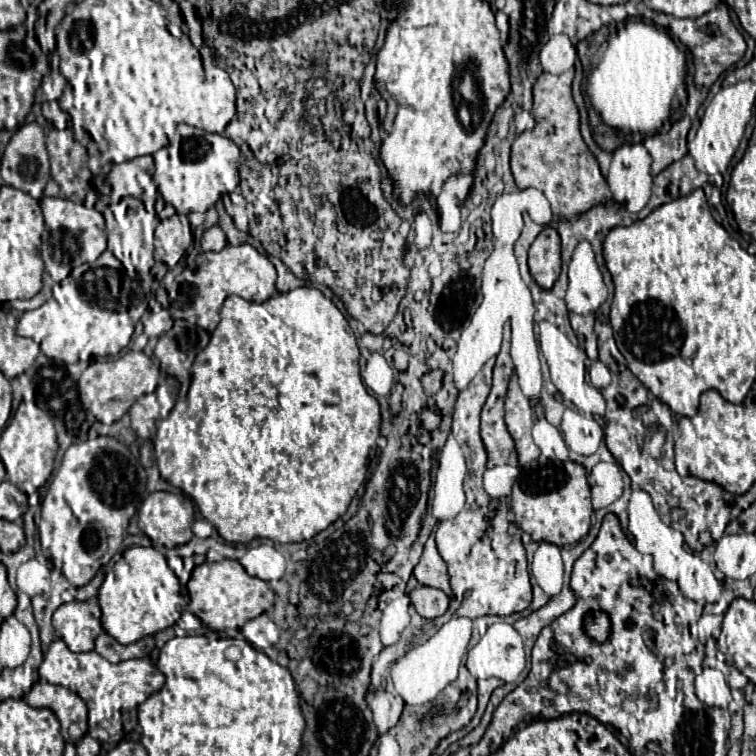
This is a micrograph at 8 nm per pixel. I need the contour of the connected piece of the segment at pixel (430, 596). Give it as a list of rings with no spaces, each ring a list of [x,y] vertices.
[[[418,586],[410,592],[410,600],[422,618],[434,620],[448,610],[448,596],[442,590]]]

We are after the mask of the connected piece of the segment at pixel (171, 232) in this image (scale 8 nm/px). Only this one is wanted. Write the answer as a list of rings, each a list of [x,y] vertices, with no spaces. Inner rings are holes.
[[[184,215],[160,220],[154,236],[154,259],[168,264],[168,268],[174,268],[193,244],[193,232]]]

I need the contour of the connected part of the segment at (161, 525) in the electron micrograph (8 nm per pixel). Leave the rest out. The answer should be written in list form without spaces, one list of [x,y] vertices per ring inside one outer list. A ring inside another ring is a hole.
[[[152,492],[138,510],[140,530],[156,546],[182,546],[192,538],[194,502],[172,492]]]

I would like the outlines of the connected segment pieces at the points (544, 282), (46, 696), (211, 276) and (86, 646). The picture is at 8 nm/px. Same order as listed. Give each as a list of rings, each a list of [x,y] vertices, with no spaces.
[[[546,226],[528,250],[530,274],[542,288],[552,288],[560,274],[560,236],[552,226]]]
[[[38,680],[32,690],[26,694],[26,702],[32,708],[50,708],[62,724],[62,736],[66,742],[74,742],[68,736],[70,724],[78,724],[82,732],[88,730],[88,710],[78,694],[68,688],[48,684],[46,680]]]
[[[250,244],[226,246],[220,252],[202,252],[192,266],[186,266],[184,272],[176,276],[176,282],[178,292],[170,302],[174,316],[196,318],[196,326],[213,332],[220,322],[222,302],[228,296],[236,294],[250,302],[264,302],[276,292],[276,268]]]
[[[68,602],[52,616],[54,630],[72,652],[94,650],[94,640],[102,632],[100,606],[96,602]]]

